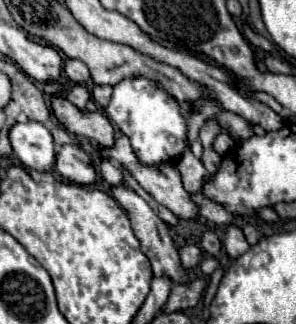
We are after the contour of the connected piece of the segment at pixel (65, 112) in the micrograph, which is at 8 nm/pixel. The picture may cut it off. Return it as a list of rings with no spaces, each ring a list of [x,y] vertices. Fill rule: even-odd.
[[[62,96],[52,98],[52,110],[68,132],[96,140],[102,148],[114,146],[114,126],[102,112],[82,112]]]

